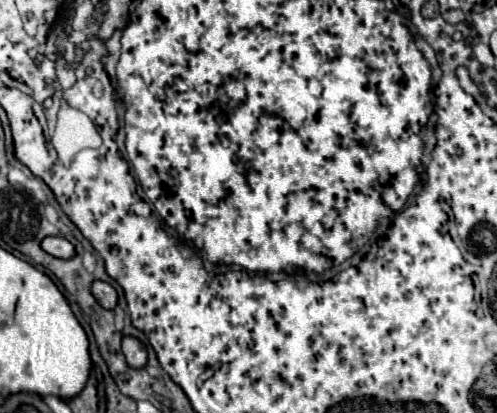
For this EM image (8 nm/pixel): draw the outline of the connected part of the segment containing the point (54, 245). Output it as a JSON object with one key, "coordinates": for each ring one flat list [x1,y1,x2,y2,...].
{"coordinates":[[62,236,44,238,42,240,42,250,46,250,48,254,52,254,56,258,72,258,74,256,74,246]]}

